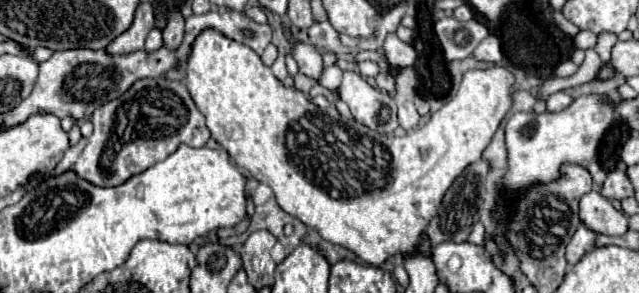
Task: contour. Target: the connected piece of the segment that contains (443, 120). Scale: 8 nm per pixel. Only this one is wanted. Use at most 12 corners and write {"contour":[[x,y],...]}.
{"contour":[[220,31],[186,87],[286,213],[374,267],[414,257],[512,107],[468,71],[380,135]]}

